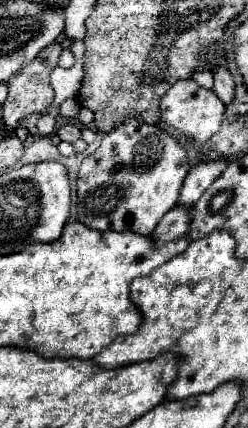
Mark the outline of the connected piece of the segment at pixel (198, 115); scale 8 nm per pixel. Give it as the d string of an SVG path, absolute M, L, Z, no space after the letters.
M188 79L188 81L178 81L168 89L168 93L160 101L160 111L162 111L160 119L166 125L170 125L172 129L176 129L178 133L182 133L194 145L200 147L212 135L216 135L220 131L220 123L222 123L222 115L224 115L224 103L214 95L214 91L202 89L202 87L198 87L198 83L194 79Z

